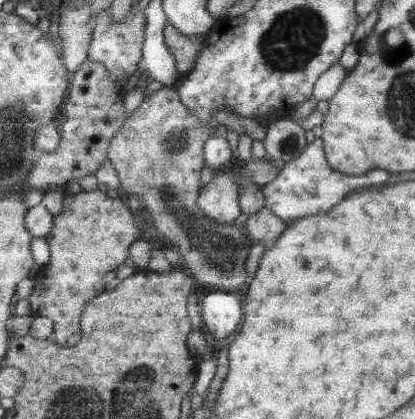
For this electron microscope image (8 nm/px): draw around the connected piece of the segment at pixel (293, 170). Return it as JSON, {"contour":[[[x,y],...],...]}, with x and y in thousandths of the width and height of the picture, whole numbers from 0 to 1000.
{"contour":[[[764,325],[749,344],[735,348],[720,372],[687,389],[672,415],[663,420],[663,430],[631,446],[636,487],[687,535],[696,535],[716,520],[788,508],[798,494],[827,480],[846,453],[923,444],[923,434],[933,434],[935,415],[933,406],[916,403],[899,403],[867,418],[827,418],[802,406],[786,382],[778,334]]]}

